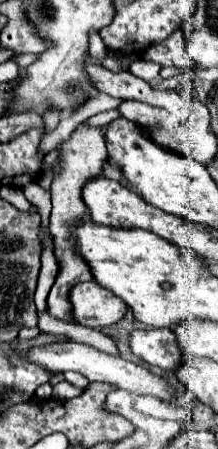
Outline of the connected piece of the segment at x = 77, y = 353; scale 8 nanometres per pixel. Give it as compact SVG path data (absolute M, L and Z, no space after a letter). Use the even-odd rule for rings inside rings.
M61 341L61 343L49 343L49 345L39 345L39 347L31 347L27 351L27 361L35 363L35 365L43 365L43 369L49 369L51 373L65 373L65 371L77 371L81 375L85 375L89 381L107 381L113 383L116 389L125 389L127 393L131 393L131 399L135 393L143 393L143 395L155 395L161 401L167 401L169 397L173 397L173 389L167 385L167 381L163 381L161 377L153 375L151 371L147 371L141 365L135 365L131 361L125 361L121 357L111 357L107 353L97 351L91 345L85 343L75 343L75 341Z

